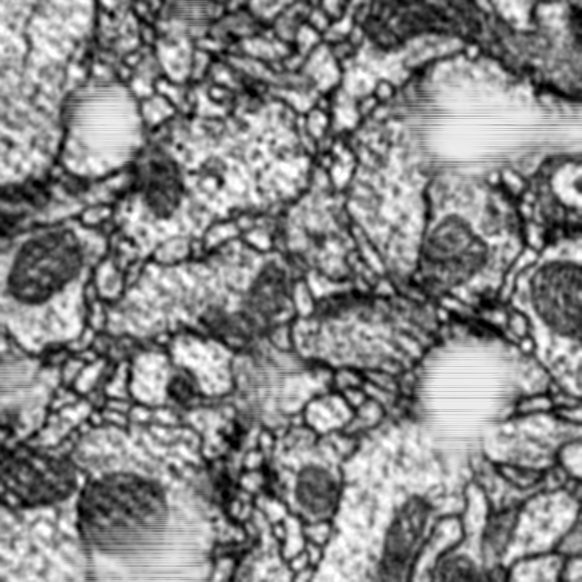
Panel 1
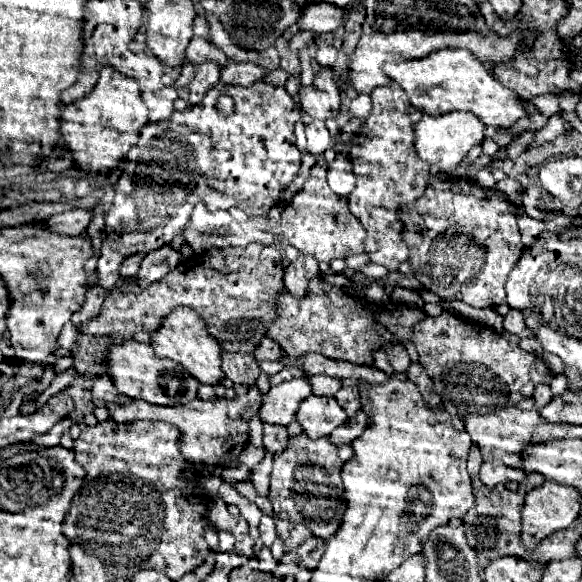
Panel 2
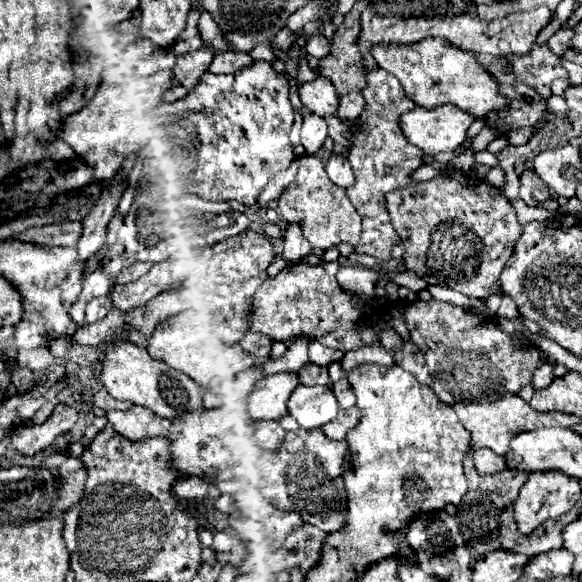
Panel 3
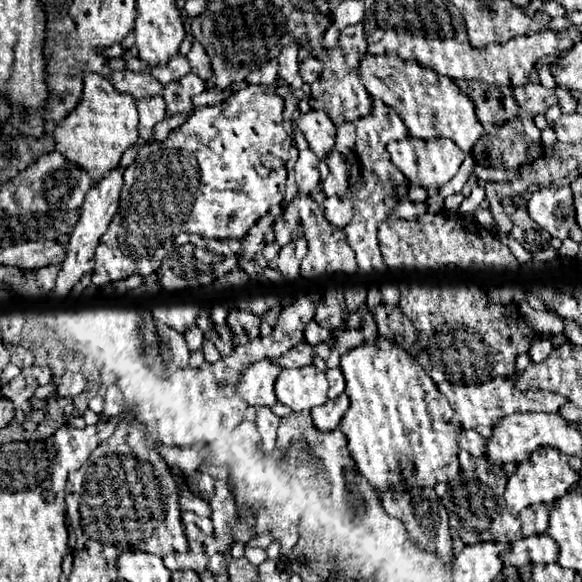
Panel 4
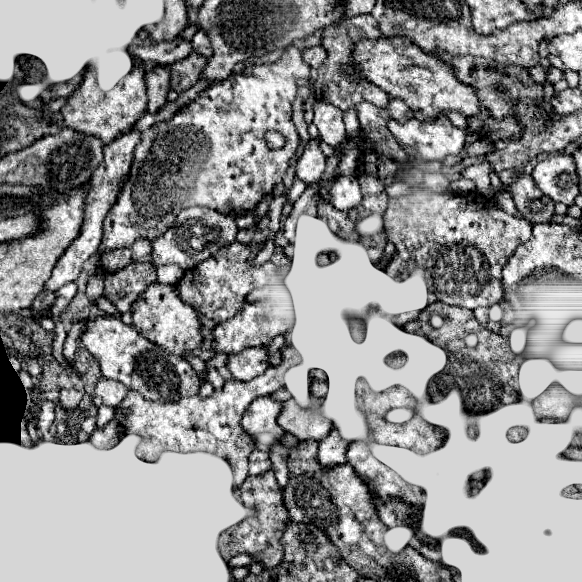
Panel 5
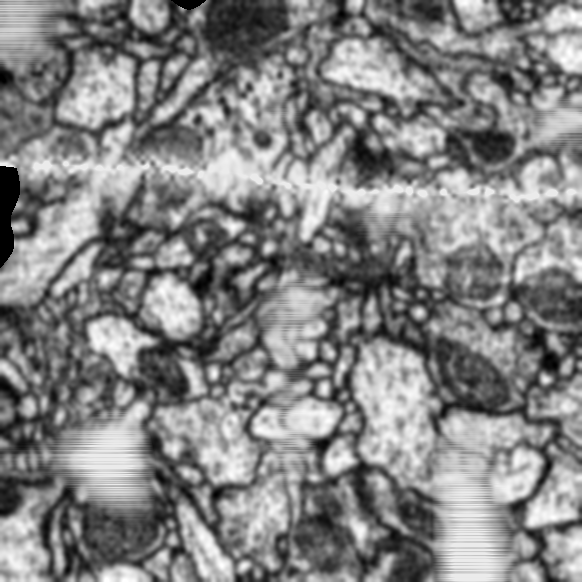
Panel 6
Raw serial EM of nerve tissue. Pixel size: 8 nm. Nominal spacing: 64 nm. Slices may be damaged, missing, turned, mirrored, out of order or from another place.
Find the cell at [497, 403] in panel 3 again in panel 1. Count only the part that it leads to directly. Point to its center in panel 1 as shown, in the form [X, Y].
[529, 442]

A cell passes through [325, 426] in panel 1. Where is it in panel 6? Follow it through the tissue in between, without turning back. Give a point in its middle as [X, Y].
[315, 419]

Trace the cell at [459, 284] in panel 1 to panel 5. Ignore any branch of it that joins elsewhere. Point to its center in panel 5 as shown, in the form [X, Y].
[455, 244]

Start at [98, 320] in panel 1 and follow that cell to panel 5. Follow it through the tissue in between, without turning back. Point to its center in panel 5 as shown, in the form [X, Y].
[95, 287]

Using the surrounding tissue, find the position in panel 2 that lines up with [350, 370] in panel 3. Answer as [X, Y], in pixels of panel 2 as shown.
[353, 381]

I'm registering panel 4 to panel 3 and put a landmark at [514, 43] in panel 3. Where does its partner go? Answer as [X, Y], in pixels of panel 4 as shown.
[510, 73]

